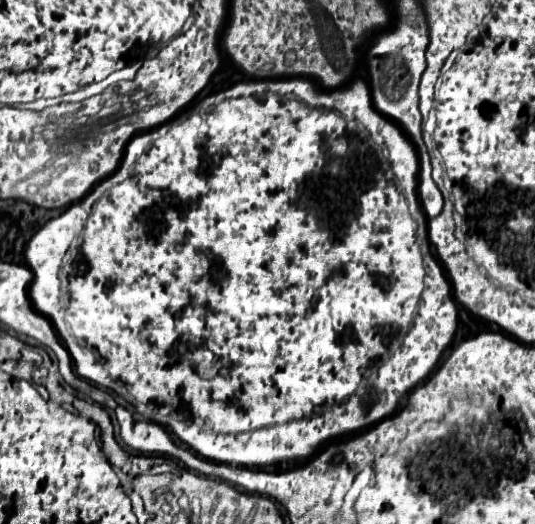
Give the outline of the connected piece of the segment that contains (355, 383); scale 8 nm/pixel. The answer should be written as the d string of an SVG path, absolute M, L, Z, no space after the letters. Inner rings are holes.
M294 76L294 78L288 78L288 80L246 80L239 82L228 89L196 102L194 106L186 108L174 120L162 124L160 128L153 128L150 132L142 132L142 134L136 135L126 146L122 161L113 175L100 180L86 194L84 200L80 198L80 200L72 202L70 206L56 210L62 215L48 221L48 224L40 232L36 232L30 238L30 242L24 250L24 258L26 258L26 262L28 262L28 266L34 274L32 282L30 282L30 290L28 290L30 300L32 300L34 308L40 314L44 314L54 324L54 328L58 330L60 338L64 340L64 344L66 344L66 348L68 348L68 352L70 352L70 356L76 364L76 372L78 372L80 378L86 378L86 380L90 380L98 386L112 388L124 400L128 400L135 409L138 408L138 412L142 412L146 420L152 420L152 422L158 422L160 426L170 428L184 444L192 446L192 450L196 454L200 454L208 460L214 458L214 462L240 464L240 466L248 466L248 468L270 466L270 464L290 462L290 460L298 460L298 462L310 460L320 450L322 444L338 440L340 436L346 436L346 434L356 434L356 432L366 430L372 424L378 424L384 418L392 416L400 408L400 402L438 368L442 354L454 342L454 334L456 334L456 328L458 328L458 312L456 312L456 304L454 304L454 298L452 298L450 284L448 284L438 260L430 252L427 218L420 209L420 201L416 192L419 172L418 154L416 154L416 160L414 160L414 148L408 148L410 146L408 138L406 138L406 144L402 144L404 138L406 138L406 134L394 122L390 122L386 116L382 116L382 114L378 114L378 110L374 110L374 104L370 102L370 90L368 90L366 82L360 80L360 78L354 78L348 84L344 84L342 88L334 88L334 90L324 90L320 86L316 88L316 84L312 80L302 78L302 76ZM374 364L378 368L376 386L362 386L364 372L370 370L370 366L374 366Z

